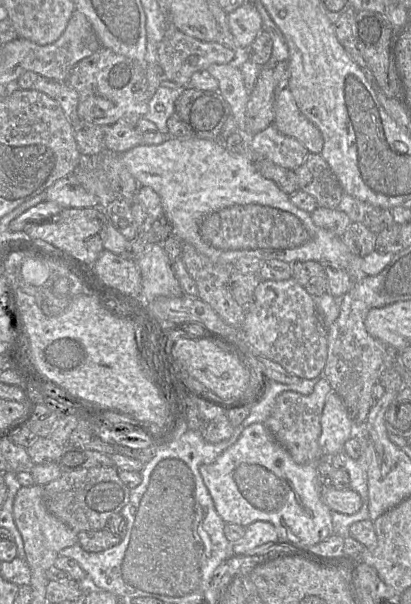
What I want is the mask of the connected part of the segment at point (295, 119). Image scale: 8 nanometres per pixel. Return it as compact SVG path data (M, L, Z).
M288 61L274 66L274 126L302 143L310 153L321 153L324 140L319 129L299 110L289 88Z

